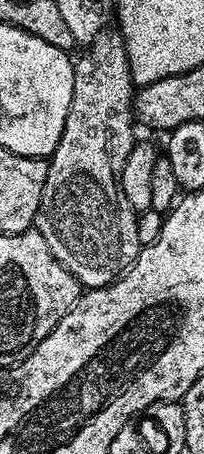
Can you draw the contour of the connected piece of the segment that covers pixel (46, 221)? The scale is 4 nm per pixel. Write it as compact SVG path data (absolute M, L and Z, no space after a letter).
M103 31L90 42L82 58L74 61L74 90L72 107L68 107L68 119L64 123L64 135L56 151L48 158L48 179L40 199L36 227L48 243L52 255L86 289L99 289L118 280L138 257L138 219L133 207L124 199L122 186L118 184L124 159L132 151L136 140L134 125L134 95L136 86L124 47L121 32Z

